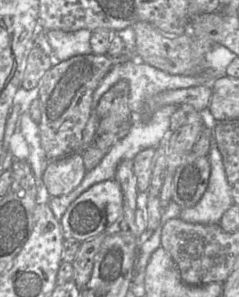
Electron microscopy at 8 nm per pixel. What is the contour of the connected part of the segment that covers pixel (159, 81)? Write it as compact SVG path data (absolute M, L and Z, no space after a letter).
M135 56L132 57L132 60L114 66L105 75L105 77L102 79L102 81L94 91L92 101L92 112L83 132L82 146L80 152L88 148L95 138L97 127L99 125L100 120L96 113L96 108L101 97L117 82L124 80L128 83L129 109L134 115L137 115L145 109L146 102L153 96L166 90L185 89L188 87L194 87L202 84L211 84L211 82L215 79L214 74L215 73L212 73L211 71L204 70L203 72L196 75L172 75L153 66L150 66L142 61L139 61L139 59Z

